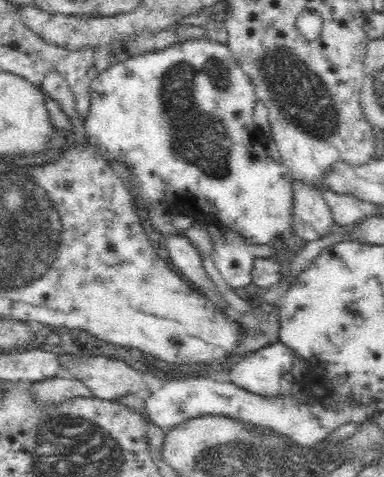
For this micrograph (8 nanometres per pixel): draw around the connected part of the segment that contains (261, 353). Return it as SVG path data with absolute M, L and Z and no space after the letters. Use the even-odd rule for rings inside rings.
M280 343L238 356L227 377L237 386L266 396L284 392L283 375L291 370L293 353Z

